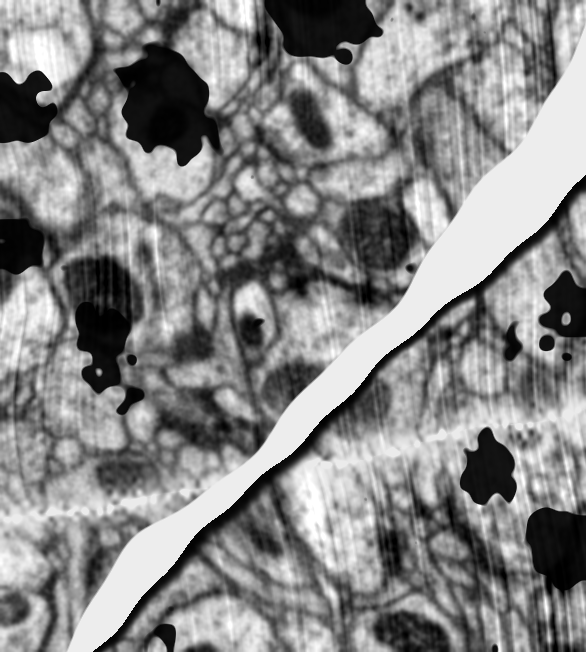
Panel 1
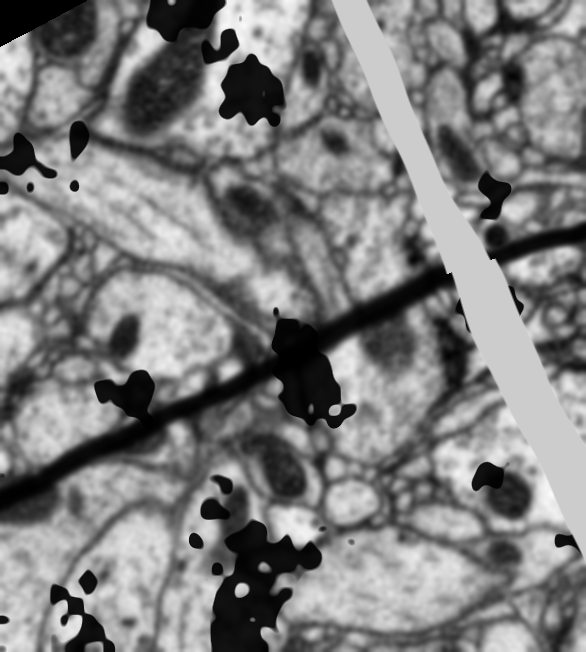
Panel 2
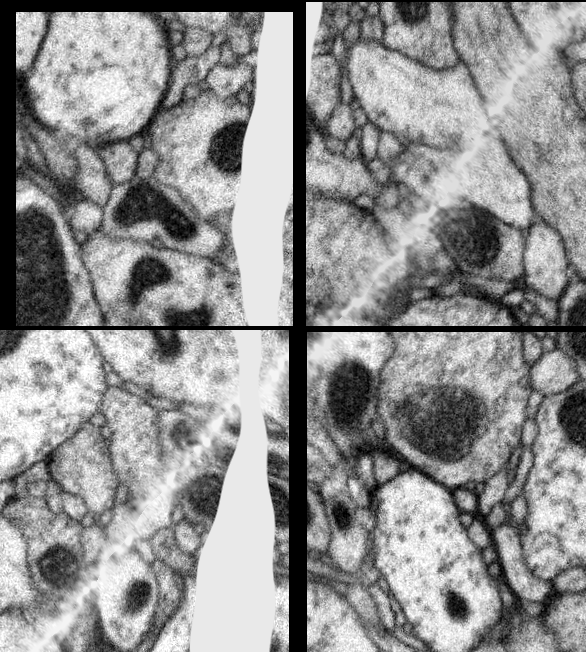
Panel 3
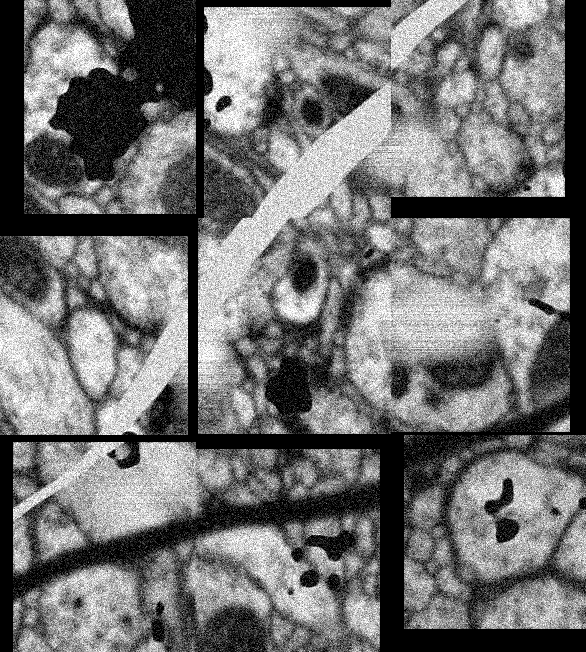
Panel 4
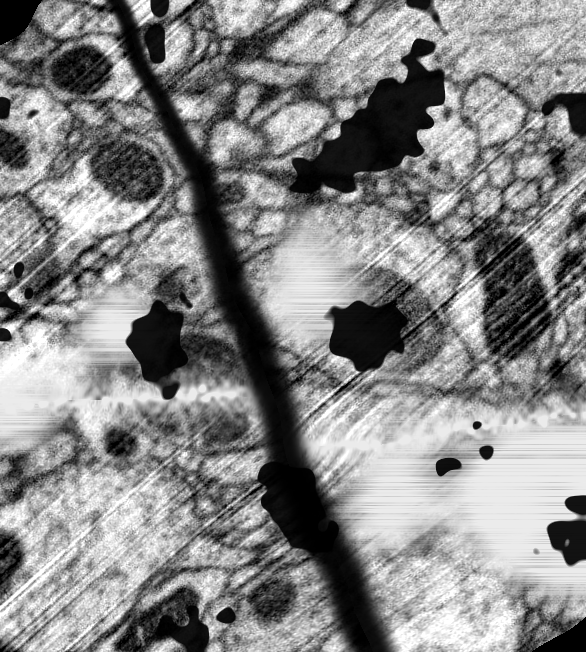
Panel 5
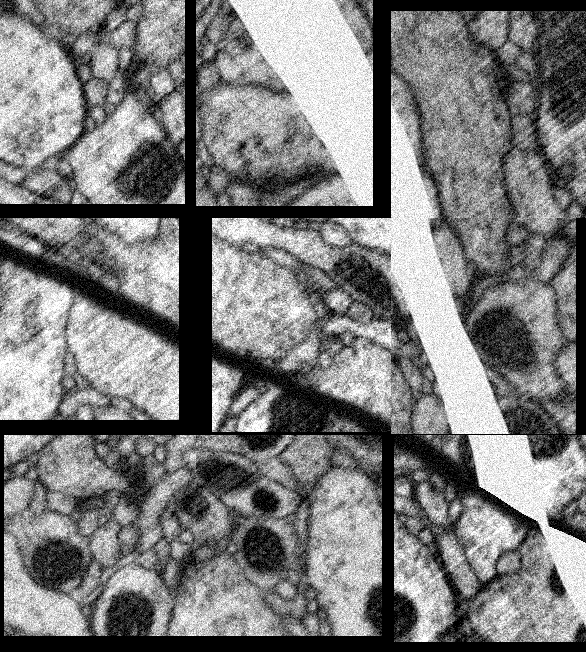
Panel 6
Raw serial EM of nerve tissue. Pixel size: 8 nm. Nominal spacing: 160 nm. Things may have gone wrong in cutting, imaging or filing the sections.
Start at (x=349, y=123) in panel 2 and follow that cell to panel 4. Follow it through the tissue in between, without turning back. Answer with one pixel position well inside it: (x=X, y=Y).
(x=445, y=222)

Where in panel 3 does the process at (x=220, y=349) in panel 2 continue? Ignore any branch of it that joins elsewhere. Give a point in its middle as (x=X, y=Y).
(x=216, y=151)

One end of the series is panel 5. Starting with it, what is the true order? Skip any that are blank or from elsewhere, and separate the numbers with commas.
5, 6, 3, 4, 1, 2

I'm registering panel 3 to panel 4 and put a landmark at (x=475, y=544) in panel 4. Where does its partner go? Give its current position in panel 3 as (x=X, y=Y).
(x=123, y=43)

